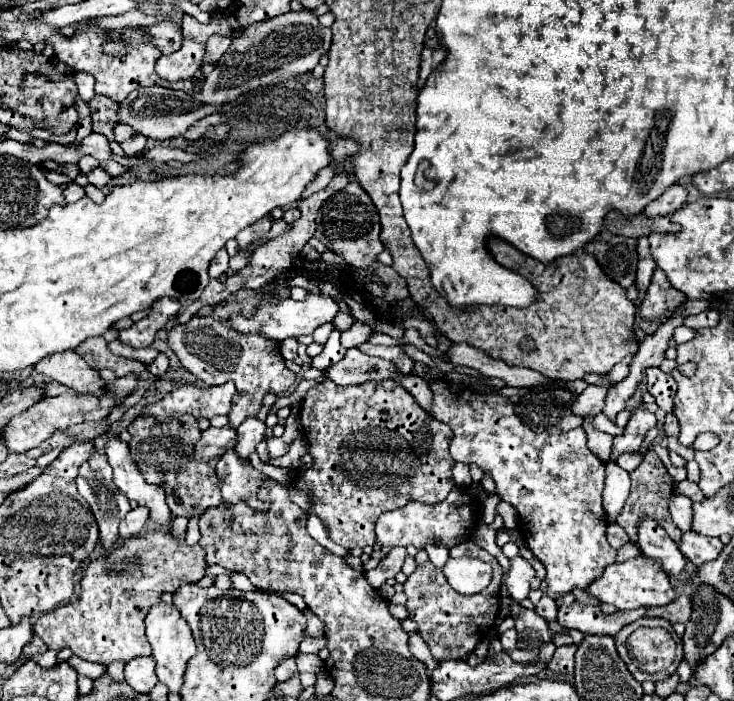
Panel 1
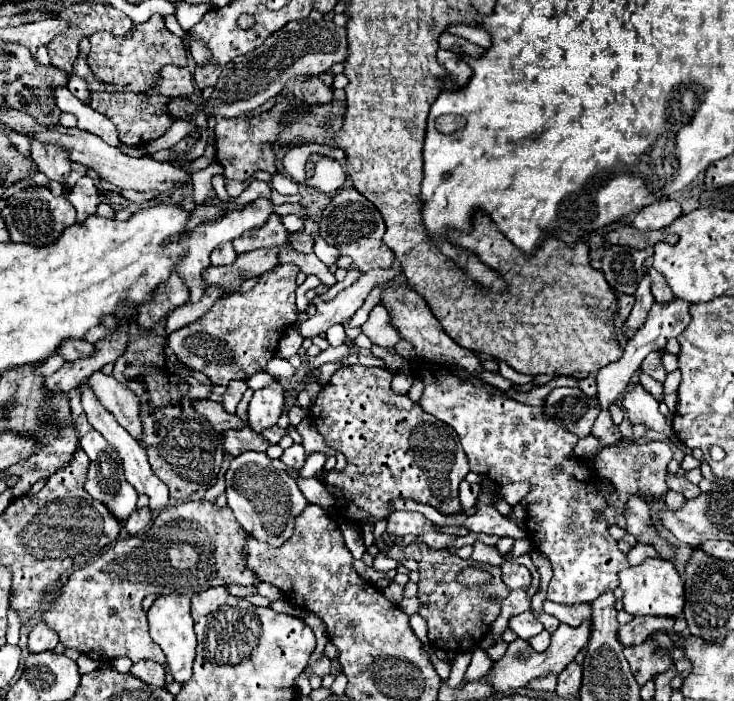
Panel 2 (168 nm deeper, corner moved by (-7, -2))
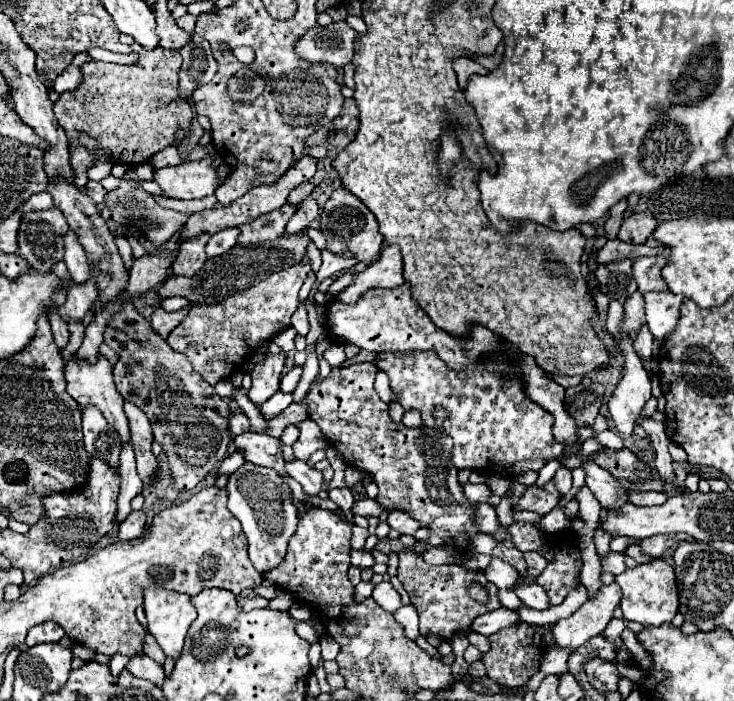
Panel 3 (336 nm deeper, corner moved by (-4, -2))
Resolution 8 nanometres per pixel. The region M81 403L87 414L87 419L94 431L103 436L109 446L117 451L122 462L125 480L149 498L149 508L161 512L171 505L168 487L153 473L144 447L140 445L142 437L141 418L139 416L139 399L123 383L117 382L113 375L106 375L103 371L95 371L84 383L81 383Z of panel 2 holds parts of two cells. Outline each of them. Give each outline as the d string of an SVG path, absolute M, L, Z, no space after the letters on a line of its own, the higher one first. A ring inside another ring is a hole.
M95 371L84 385L92 389L97 399L117 419L119 425L133 438L140 442L142 437L141 418L139 416L139 399L123 383L117 382L113 375L106 375L103 371Z
M81 383L80 391L82 394L81 403L83 410L85 410L84 413L87 414L90 425L93 426L94 431L98 431L98 433L107 440L107 443L109 443L109 446L112 447L114 451L117 451L118 457L122 462L122 470L124 470L127 483L136 489L137 493L147 495L149 498L148 507L153 511L161 512L162 509L171 505L172 501L169 496L168 487L166 487L165 483L151 470L151 464L148 461L144 447L129 434L129 431L119 425L117 419L107 408L103 407L103 404L97 399L92 389L88 389L84 383Z

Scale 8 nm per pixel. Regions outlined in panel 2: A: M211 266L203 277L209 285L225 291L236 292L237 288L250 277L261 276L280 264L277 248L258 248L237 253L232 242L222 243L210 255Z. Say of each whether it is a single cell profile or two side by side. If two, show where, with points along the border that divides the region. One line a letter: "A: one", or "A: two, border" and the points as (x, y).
A: two, border (238, 253), (229, 264), (211, 265)

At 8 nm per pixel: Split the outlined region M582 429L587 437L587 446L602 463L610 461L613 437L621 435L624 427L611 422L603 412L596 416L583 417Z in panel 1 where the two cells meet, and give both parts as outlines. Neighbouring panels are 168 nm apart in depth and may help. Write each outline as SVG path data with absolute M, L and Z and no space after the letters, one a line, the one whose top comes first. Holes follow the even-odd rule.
M600 412L598 415L594 416L595 418L592 420L592 426L598 431L602 431L603 433L608 433L613 437L621 435L625 430L624 427L618 427L615 422L611 422L603 412Z
M594 416L583 417L582 429L587 437L587 446L602 463L610 461L613 447L613 436L608 433L598 431L592 426Z

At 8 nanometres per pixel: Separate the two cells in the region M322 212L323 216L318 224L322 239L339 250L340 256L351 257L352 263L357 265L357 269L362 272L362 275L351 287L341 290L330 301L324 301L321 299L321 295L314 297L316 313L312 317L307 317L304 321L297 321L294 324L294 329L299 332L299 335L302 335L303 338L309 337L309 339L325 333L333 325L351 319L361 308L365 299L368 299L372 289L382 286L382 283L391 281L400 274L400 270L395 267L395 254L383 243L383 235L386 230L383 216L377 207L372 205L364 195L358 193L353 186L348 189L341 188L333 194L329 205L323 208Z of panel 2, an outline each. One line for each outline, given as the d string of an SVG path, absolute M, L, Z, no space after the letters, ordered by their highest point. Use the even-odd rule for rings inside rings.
M348 187L341 188L333 194L329 205L322 209L323 216L319 221L322 239L330 246L339 250L339 254L351 257L353 264L362 273L372 269L389 269L395 267L396 257L393 251L383 243L383 235L386 230L383 216L377 207L371 204L364 195L356 189Z
M397 267L372 269L362 273L358 281L351 287L341 290L330 301L324 301L321 295L317 295L314 297L316 313L304 321L295 322L294 329L303 338L309 337L309 339L325 333L329 327L351 319L361 308L365 299L368 299L372 289L382 286L382 283L391 281L399 274L400 270Z

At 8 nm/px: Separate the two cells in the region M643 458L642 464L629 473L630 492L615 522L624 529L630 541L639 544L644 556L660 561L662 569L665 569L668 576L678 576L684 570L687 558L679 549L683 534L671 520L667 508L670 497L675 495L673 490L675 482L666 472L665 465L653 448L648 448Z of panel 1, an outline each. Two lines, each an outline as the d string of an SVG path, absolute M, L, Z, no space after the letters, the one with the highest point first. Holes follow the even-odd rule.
M648 448L643 458L642 464L629 473L631 480L630 492L626 499L626 504L622 508L622 511L620 511L620 514L617 515L615 522L624 529L629 540L636 543L638 522L641 521L642 518L648 517L662 526L662 528L666 530L666 533L668 533L668 536L670 536L676 544L680 544L683 534L680 529L676 527L675 523L673 523L673 520L671 520L671 515L667 508L670 497L675 495L673 490L675 482L666 472L665 465L653 448Z
M646 517L638 522L636 543L644 556L660 561L668 576L678 576L684 570L687 558L656 521Z

